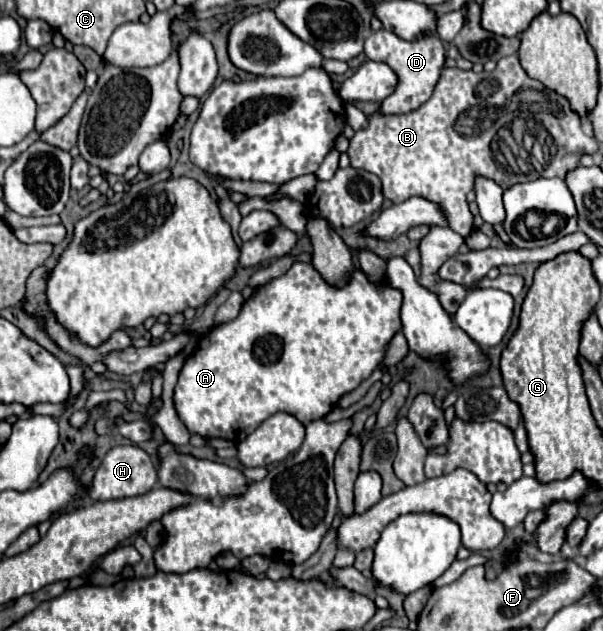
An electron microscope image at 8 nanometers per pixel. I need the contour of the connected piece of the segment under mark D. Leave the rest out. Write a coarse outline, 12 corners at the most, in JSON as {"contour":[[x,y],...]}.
{"contour":[[389,30],[365,40],[365,56],[397,74],[381,114],[425,104],[445,68],[437,36],[407,42]]}

